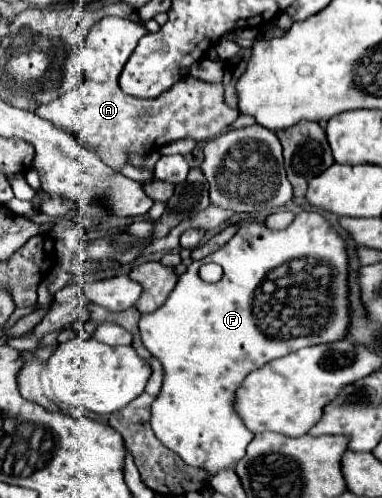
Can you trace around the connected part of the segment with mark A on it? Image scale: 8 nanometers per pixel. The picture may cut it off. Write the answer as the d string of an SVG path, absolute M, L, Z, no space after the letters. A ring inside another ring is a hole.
M103 18L83 38L69 42L65 66L69 66L69 88L75 88L49 104L43 104L43 116L53 118L55 126L75 132L83 146L95 150L99 158L113 170L123 168L123 152L151 152L167 142L193 138L207 142L223 134L239 116L235 108L223 102L223 84L203 84L193 76L185 76L161 96L153 100L139 100L127 96L119 88L119 74L125 60L135 50L141 36L147 34L143 24L123 18ZM76 60L83 66L85 77L76 76Z

